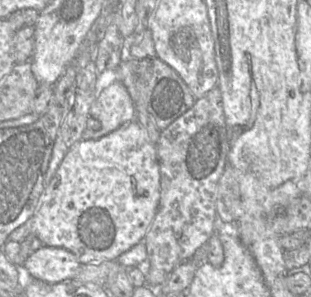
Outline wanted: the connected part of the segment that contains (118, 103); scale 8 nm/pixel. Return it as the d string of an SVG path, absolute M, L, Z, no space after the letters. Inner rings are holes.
M116 80L97 95L89 116L101 123L98 131L92 130L94 139L99 139L136 119L136 108L126 87Z

